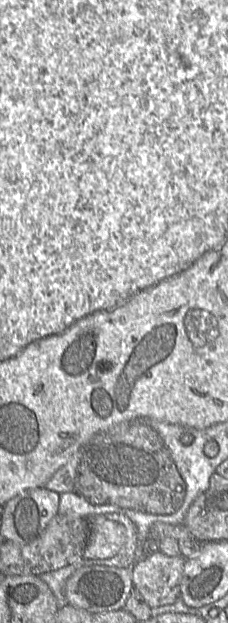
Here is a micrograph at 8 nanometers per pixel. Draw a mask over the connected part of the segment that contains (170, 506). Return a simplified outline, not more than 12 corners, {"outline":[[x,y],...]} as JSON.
{"outline":[[145,421],[86,442],[76,493],[172,514],[186,484]]}

